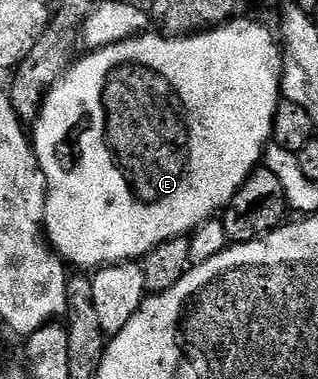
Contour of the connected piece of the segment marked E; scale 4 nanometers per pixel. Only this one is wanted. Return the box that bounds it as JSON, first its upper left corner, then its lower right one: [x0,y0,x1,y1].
[30,17,282,269]

